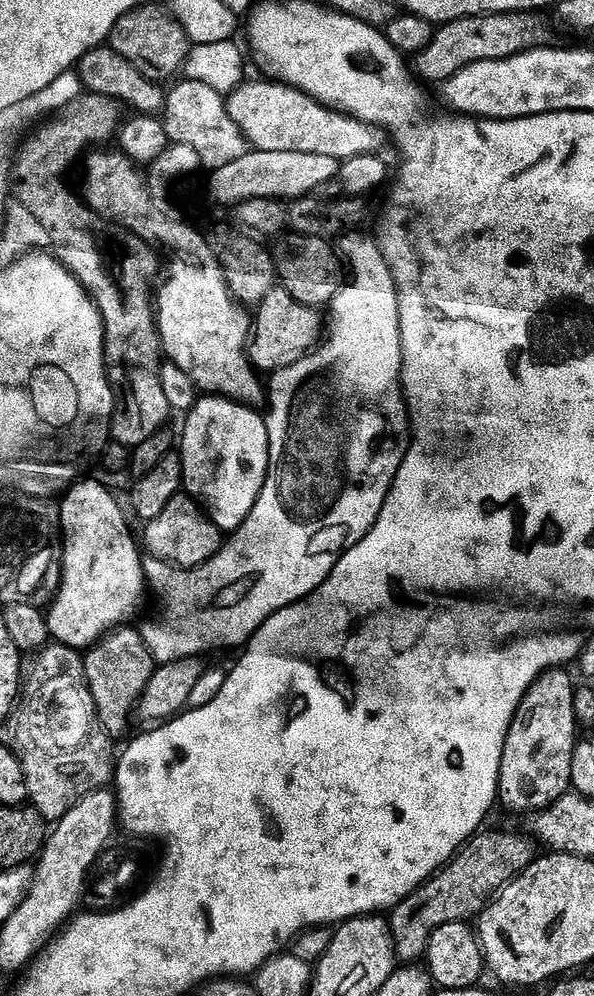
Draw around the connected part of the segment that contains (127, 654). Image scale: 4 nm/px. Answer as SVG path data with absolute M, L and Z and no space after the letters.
M121 626L106 636L100 637L97 644L83 653L84 673L94 698L96 717L109 737L127 737L128 719L137 711L140 697L158 669L157 662L150 654L143 635L132 626Z

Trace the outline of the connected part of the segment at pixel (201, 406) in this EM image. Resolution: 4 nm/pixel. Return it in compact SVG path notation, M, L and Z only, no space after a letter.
M219 394L207 398L209 400L197 399L187 413L184 437L181 435L178 440L178 455L184 471L183 491L202 505L221 532L231 534L250 518L250 510L254 510L254 502L258 502L258 494L262 494L268 473L268 425L265 417L256 413L255 407Z

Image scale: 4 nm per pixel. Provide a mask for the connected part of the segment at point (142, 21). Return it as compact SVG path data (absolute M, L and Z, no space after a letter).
M146 2L142 7L128 11L115 23L108 39L108 45L120 56L132 63L147 79L165 82L183 69L192 46L188 35L171 13Z

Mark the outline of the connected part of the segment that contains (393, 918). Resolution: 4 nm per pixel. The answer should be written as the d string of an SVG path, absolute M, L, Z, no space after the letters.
M481 831L472 837L463 848L460 849L458 855L451 862L444 865L432 879L427 880L422 887L411 892L402 903L397 904L391 909L390 915L387 917L389 928L392 931L394 950L396 951L397 961L403 962L405 965L415 965L417 962L425 959L428 939L432 932L438 930L440 926L456 921L467 921L470 916L472 918L479 917L480 913L488 907L488 901L500 891L504 885L508 884L515 878L517 872L523 872L529 868L532 861L538 855L538 849L531 844L524 836L515 836L512 832L488 832Z

